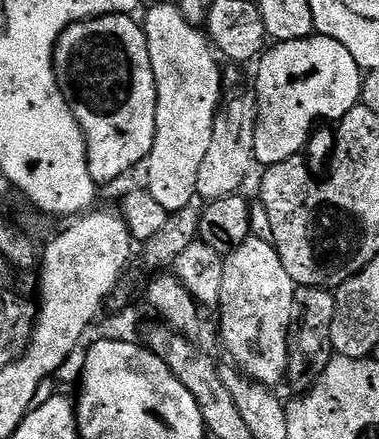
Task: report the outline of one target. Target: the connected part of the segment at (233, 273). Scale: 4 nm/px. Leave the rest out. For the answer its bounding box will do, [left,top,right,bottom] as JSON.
[216,237,295,387]

